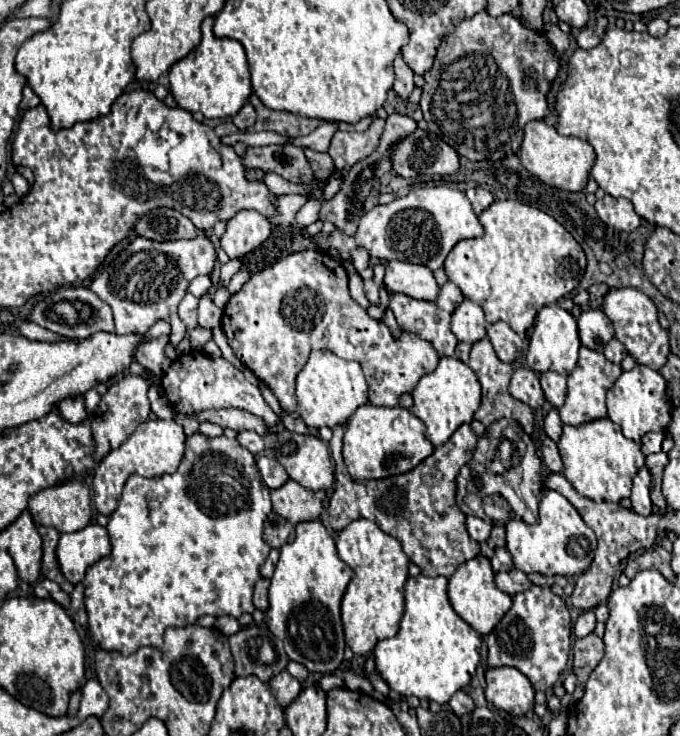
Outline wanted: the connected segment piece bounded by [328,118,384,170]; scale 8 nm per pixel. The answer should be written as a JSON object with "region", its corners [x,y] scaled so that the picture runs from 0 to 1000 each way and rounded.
{"region":[[[553,160],[547,171],[532,182],[529,179],[494,179],[482,201],[482,209],[491,217],[491,226],[497,231],[512,231],[524,220],[544,212],[553,204],[553,196],[559,193],[562,177],[565,177],[565,163]]]}

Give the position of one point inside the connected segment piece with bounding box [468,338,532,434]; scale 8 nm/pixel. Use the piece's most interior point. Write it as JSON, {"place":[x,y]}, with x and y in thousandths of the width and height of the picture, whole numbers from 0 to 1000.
{"place":[726,510]}

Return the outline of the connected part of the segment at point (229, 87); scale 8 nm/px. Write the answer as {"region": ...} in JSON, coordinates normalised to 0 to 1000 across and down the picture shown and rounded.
{"region":[[[315,22],[300,24],[297,57],[250,92],[250,122],[262,144],[276,152],[297,152],[300,160],[335,160],[359,144],[371,125],[368,98],[356,60],[341,52],[315,49],[312,33]]]}

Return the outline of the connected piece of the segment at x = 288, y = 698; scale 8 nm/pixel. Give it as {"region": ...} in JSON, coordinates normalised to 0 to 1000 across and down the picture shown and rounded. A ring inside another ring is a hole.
{"region":[[[424,910],[412,913],[409,918],[403,918],[397,924],[396,932],[400,943],[415,962],[421,962],[424,957],[429,957],[429,951],[435,951],[435,946],[444,938],[444,929]]]}

